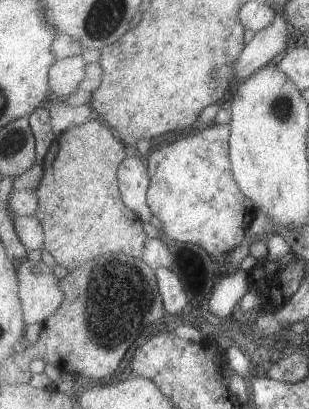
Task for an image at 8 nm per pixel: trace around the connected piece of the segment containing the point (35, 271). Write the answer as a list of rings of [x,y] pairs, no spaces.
[[[26,258],[19,265],[19,291],[25,323],[27,326],[44,324],[48,316],[56,314],[66,298],[61,279],[41,260],[35,262]]]

